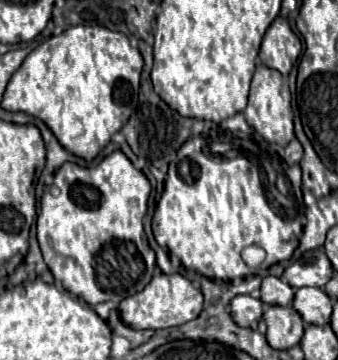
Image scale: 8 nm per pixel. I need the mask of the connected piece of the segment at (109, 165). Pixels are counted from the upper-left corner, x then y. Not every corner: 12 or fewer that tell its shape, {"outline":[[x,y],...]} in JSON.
{"outline":[[120,150],[54,174],[38,242],[90,306],[144,290],[148,178]]}

